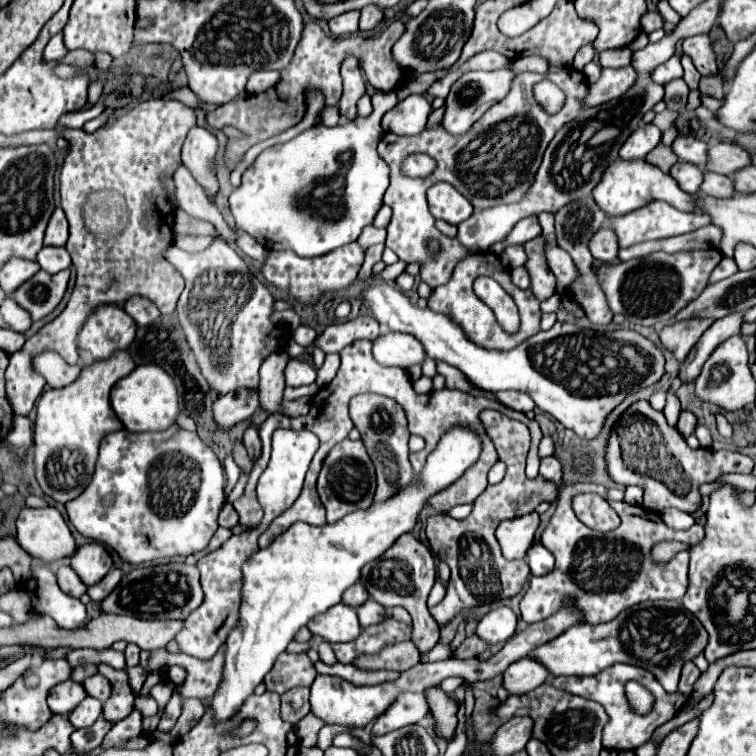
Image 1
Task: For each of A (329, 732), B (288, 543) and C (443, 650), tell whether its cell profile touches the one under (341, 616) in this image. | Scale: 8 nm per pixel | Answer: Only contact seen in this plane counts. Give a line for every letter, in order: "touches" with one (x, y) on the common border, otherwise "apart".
A: apart
B: touches (323, 612)
C: apart

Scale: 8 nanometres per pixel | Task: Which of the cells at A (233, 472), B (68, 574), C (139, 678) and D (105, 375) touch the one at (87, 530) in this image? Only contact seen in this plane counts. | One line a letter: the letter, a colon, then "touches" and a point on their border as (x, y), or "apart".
A: touches (224, 481)
B: apart
C: apart
D: touches (94, 466)

